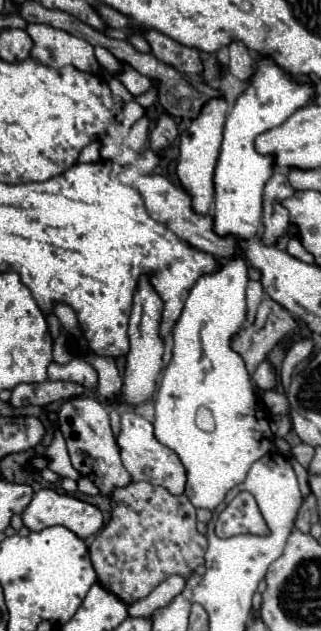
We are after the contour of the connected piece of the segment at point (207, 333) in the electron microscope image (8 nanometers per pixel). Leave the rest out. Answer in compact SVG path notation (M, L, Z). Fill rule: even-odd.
M237 249L231 259L221 263L217 271L201 275L197 279L173 327L173 355L163 371L161 387L155 397L155 439L179 455L181 463L187 469L185 495L195 507L203 507L209 511L225 499L229 489L244 481L251 463L261 459L273 447L273 433L269 427L269 417L265 413L267 407L259 399L241 355L231 349L231 339L243 329L247 315L247 281L247 263L241 249ZM201 407L211 409L215 417L215 429L209 433L201 431L195 422L197 411Z

